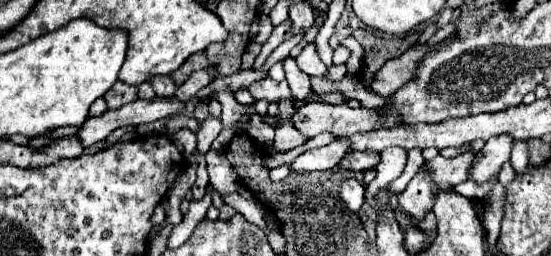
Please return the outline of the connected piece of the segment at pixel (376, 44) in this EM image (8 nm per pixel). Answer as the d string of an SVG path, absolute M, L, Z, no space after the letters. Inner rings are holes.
M363 29L355 31L353 37L361 43L361 47L363 47L365 53L367 53L367 55L365 55L365 63L371 61L371 75L369 75L367 65L365 65L365 71L359 73L361 79L363 79L363 83L365 83L365 87L369 87L373 73L379 71L381 65L383 65L387 59L393 59L393 57L405 53L405 51L407 51L409 47L413 47L415 41L417 41L417 33L407 35L407 37L403 37L403 39L383 39L383 37L377 37L375 33L363 31Z

